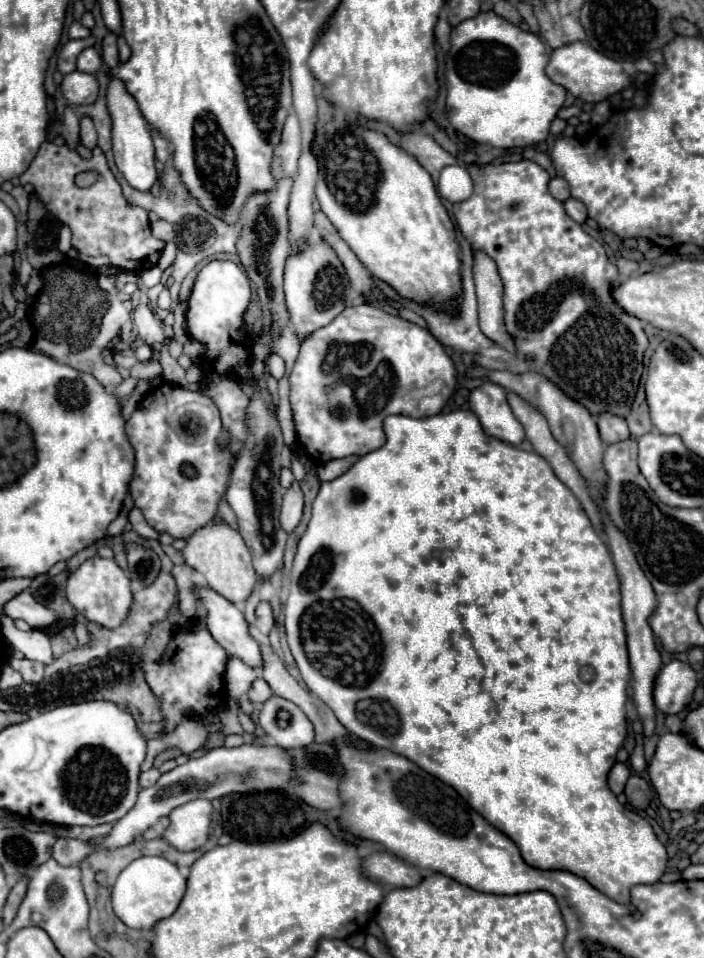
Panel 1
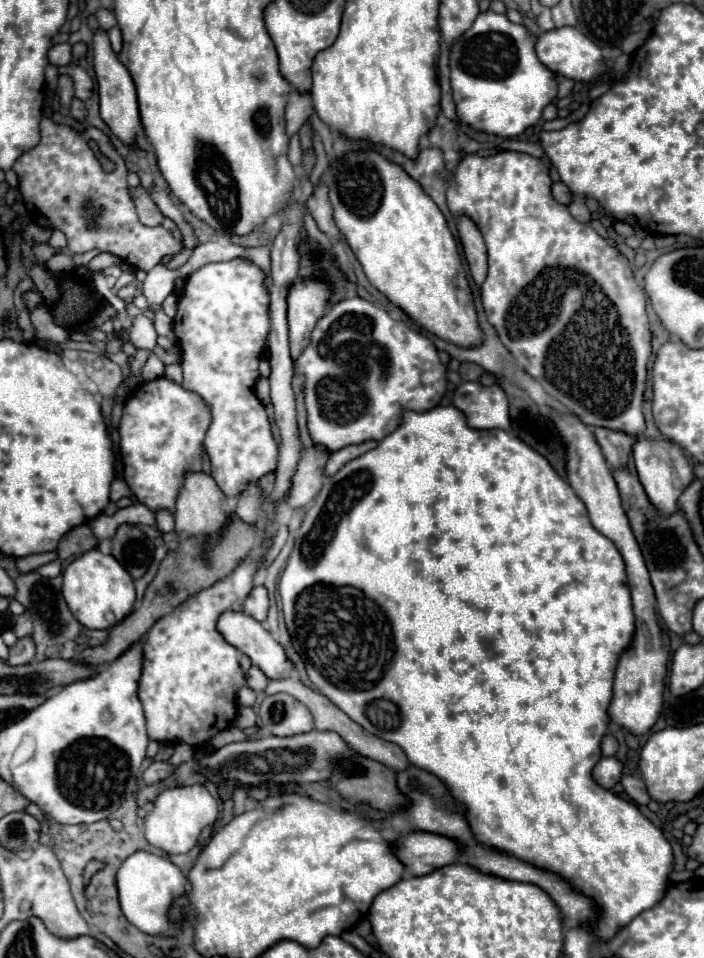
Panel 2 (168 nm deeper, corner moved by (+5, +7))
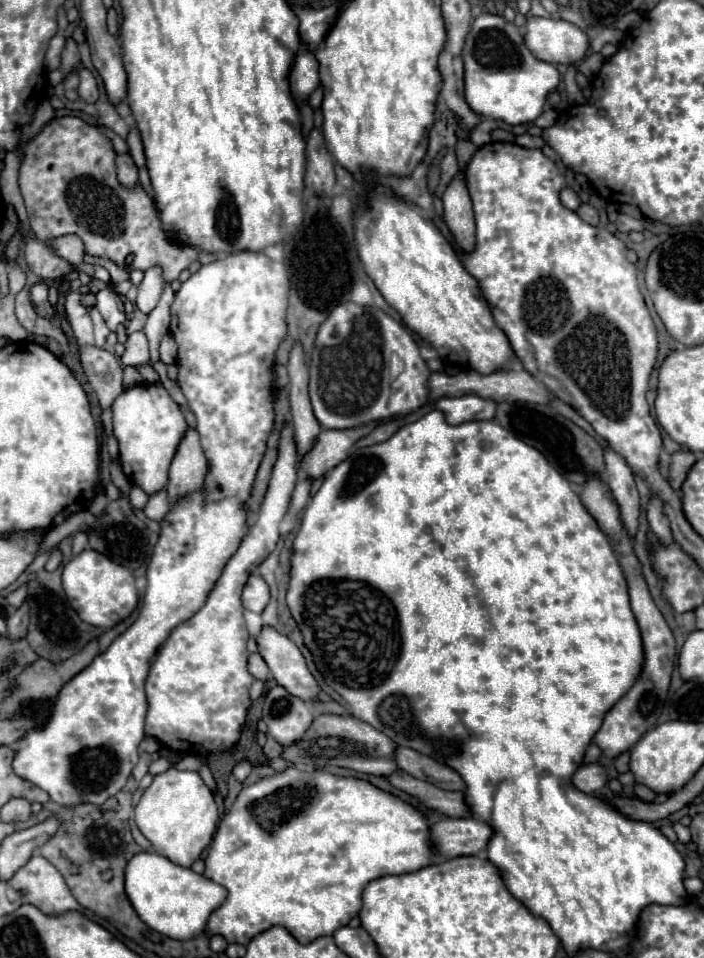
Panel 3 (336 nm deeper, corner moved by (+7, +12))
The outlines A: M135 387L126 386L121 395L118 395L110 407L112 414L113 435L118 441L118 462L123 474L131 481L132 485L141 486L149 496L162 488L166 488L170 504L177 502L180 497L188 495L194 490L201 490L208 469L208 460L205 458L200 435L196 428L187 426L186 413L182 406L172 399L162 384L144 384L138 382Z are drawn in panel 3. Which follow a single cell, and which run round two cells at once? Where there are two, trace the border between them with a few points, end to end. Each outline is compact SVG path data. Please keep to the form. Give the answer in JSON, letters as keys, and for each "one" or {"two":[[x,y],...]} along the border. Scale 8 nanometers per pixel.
{"A":{"two":[[188,427],[182,434],[169,463],[165,487]]}}

